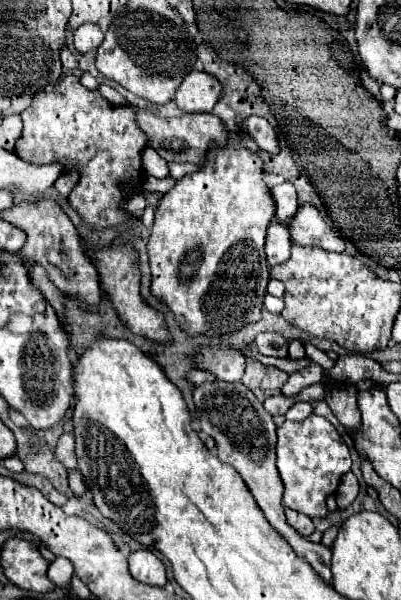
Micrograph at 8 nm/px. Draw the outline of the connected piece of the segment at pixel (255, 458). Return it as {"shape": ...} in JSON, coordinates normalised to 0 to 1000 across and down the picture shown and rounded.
{"shape":[[[506,637],[496,643],[481,643],[481,670],[486,683],[501,700],[501,717],[516,720],[536,740],[541,740],[541,763],[561,773],[576,773],[601,797],[611,800],[621,820],[631,823],[641,843],[656,850],[661,863],[671,873],[711,893],[711,900],[726,907],[726,913],[761,930],[791,957],[825,973],[825,917],[810,913],[805,907],[781,907],[751,890],[731,887],[731,880],[716,877],[711,853],[706,853],[706,807],[686,777],[686,740],[691,740],[691,723],[686,723],[686,707],[676,690],[656,680],[656,670],[641,667],[641,660],[606,643],[601,637]]]}

